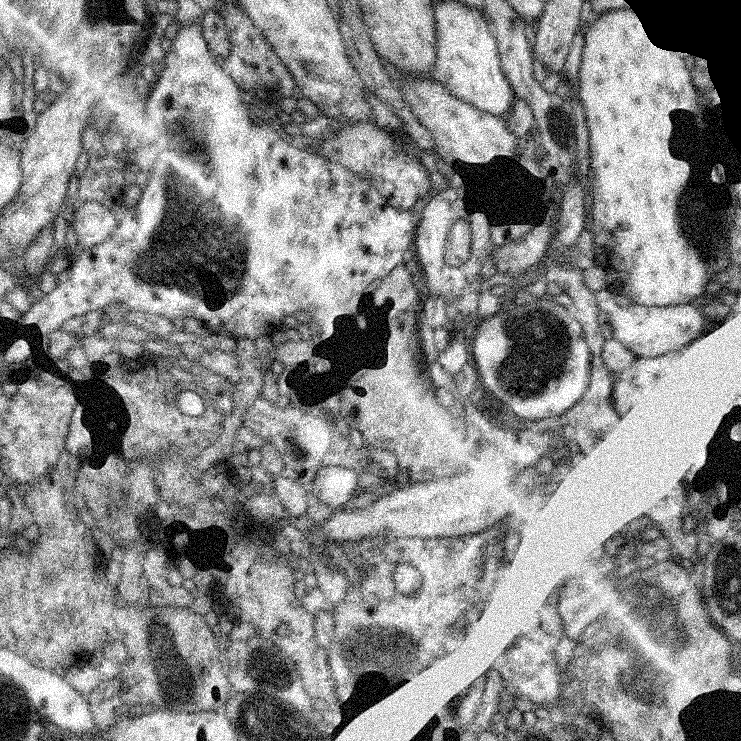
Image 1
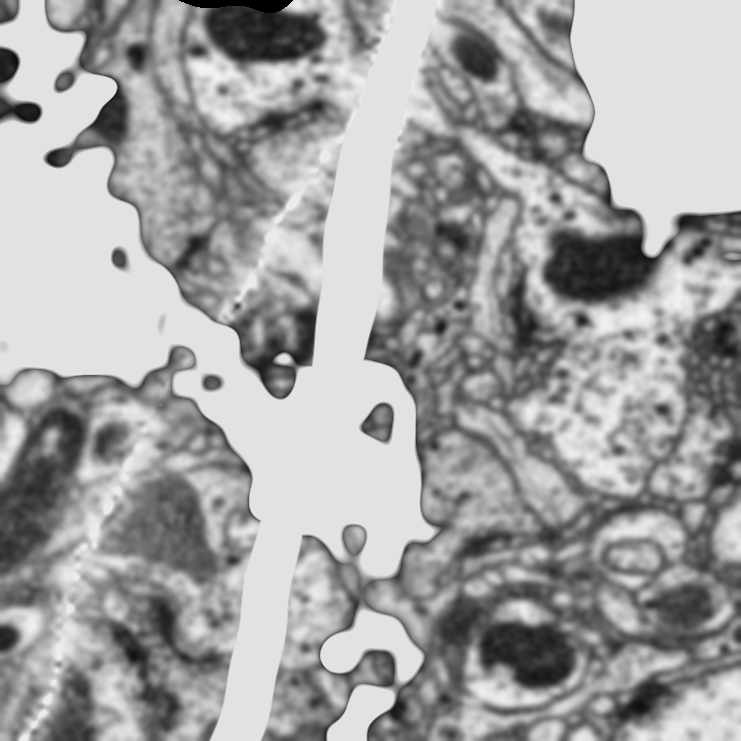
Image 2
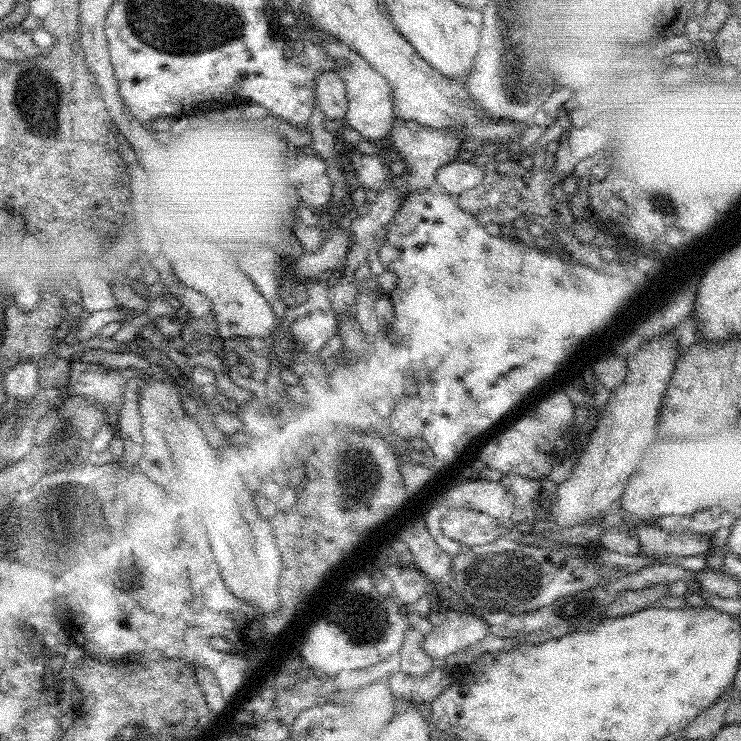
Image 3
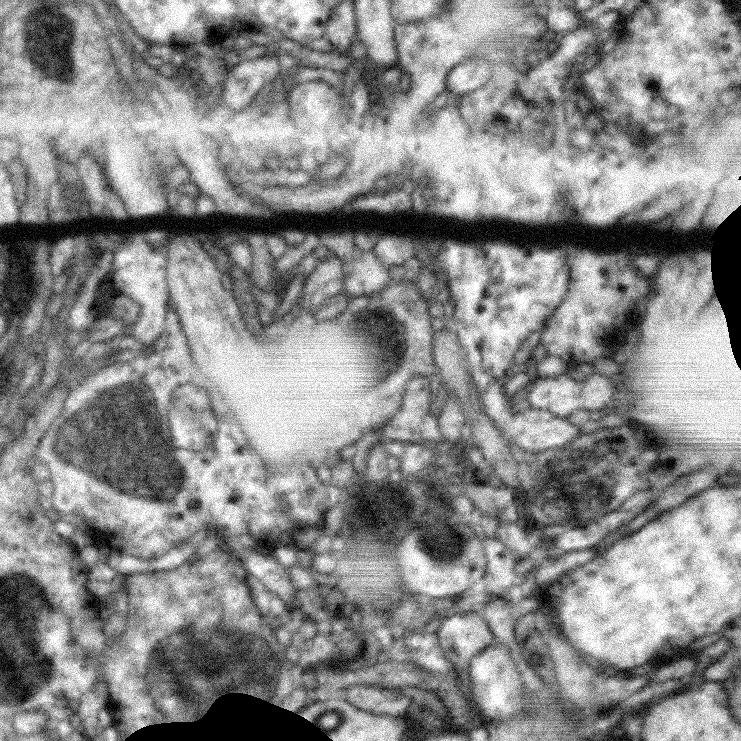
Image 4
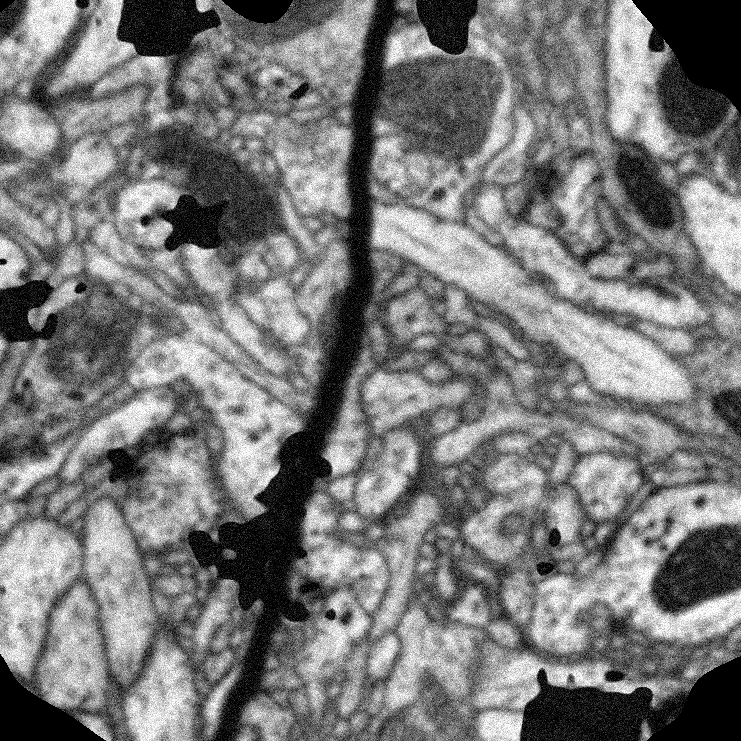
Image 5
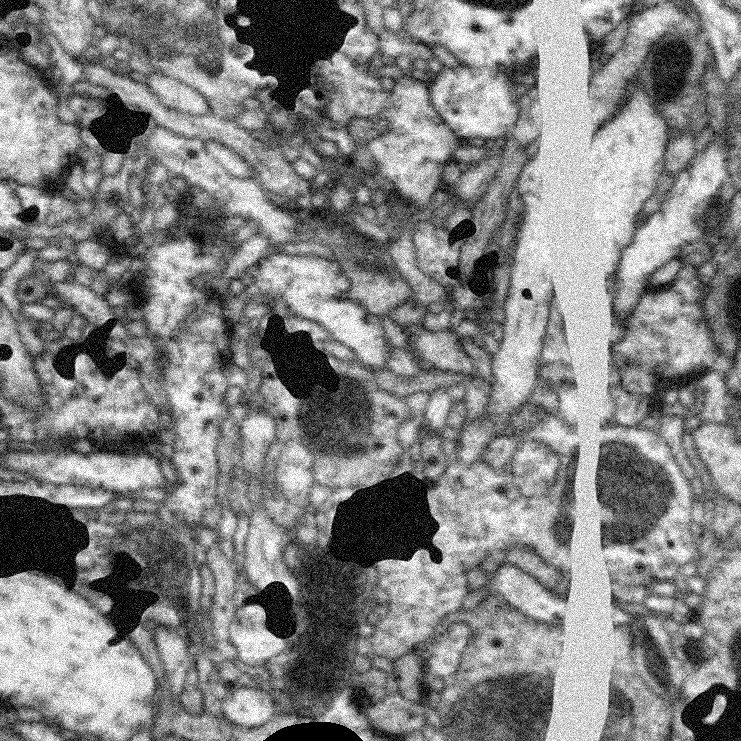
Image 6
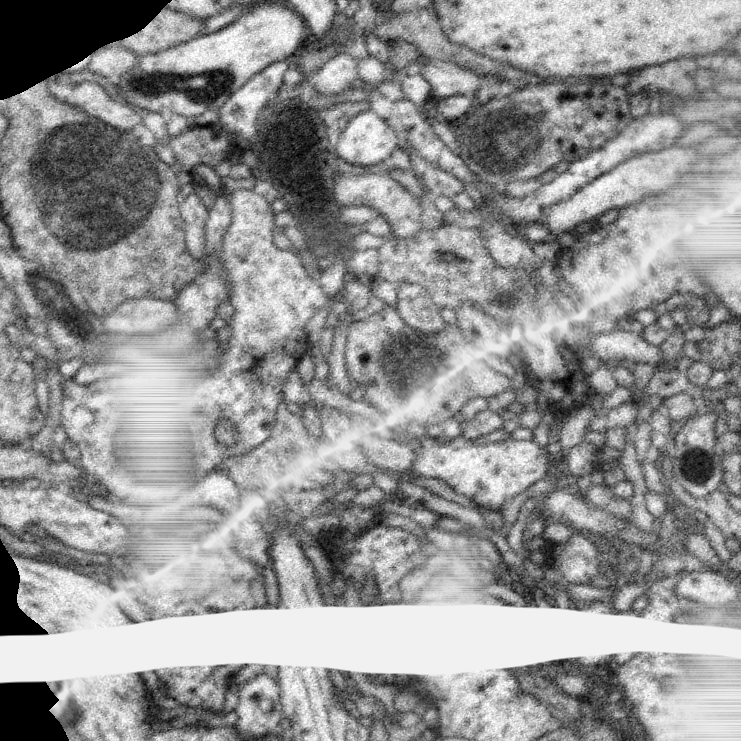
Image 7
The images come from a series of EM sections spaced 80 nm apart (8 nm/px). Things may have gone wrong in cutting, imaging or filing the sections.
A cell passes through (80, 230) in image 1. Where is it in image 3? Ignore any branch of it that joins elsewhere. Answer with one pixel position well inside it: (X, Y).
(456, 177)

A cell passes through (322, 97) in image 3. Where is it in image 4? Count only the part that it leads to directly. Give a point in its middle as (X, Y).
(342, 28)

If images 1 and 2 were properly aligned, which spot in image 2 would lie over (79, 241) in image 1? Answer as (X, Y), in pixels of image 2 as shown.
(555, 161)

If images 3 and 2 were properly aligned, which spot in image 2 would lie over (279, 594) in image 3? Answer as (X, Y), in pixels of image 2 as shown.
(398, 587)

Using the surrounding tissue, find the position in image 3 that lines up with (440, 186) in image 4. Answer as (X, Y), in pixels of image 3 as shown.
(420, 271)

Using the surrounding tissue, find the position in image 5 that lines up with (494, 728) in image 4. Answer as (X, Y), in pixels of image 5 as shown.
(17, 105)

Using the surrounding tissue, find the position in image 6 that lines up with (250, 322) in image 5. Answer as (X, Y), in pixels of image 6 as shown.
(265, 489)

